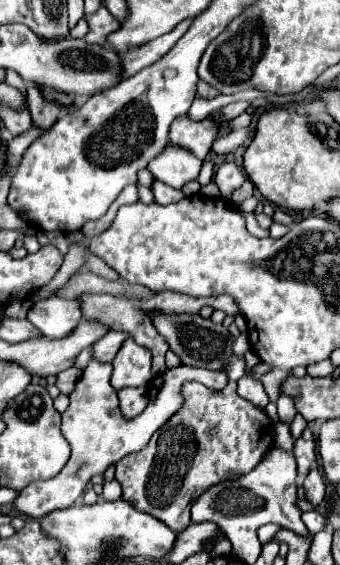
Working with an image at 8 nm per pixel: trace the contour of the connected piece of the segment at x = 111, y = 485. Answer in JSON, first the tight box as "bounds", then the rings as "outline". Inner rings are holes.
{"bounds":[102,480,122,500],"outline":[[[110,480],[104,484],[104,492],[102,492],[104,500],[118,500],[120,496],[122,496],[122,488],[120,488],[118,480]]]}

